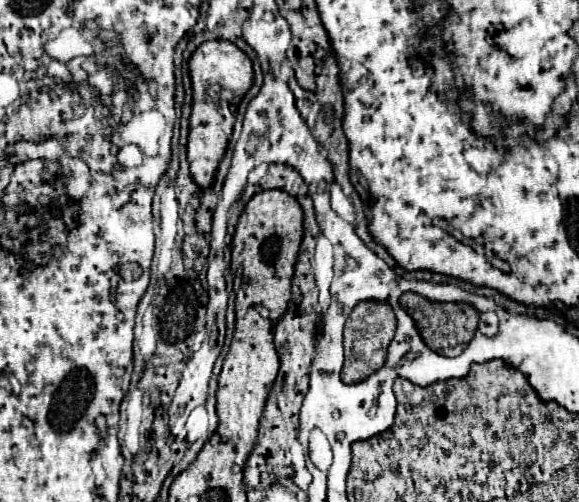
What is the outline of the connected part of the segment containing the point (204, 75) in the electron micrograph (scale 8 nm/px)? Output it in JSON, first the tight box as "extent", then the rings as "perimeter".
{"extent":[187,40,253,190],"perimeter":[[[227,40],[203,42],[189,60],[193,82],[193,110],[187,144],[187,160],[195,184],[205,190],[213,184],[217,166],[227,150],[231,130],[235,124],[235,110],[253,84],[253,64],[243,50]]]}

